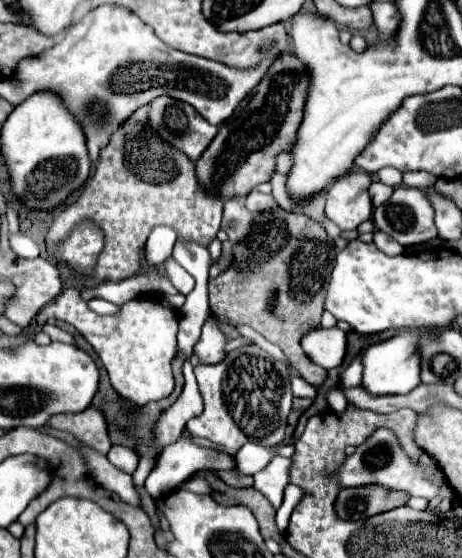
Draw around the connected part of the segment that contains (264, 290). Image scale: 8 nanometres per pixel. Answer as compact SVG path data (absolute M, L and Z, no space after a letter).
M278 207L274 211L256 215L250 237L234 245L234 263L230 265L230 269L208 281L212 313L216 313L226 323L232 323L232 325L244 323L256 329L264 339L278 345L284 351L290 365L294 367L294 371L314 387L320 387L326 381L328 373L326 369L314 365L306 357L306 353L300 347L300 337L304 337L304 333L320 325L326 287L328 287L328 279L334 265L334 255L336 255L332 243L334 241L326 235L326 231L314 219L300 213L284 211Z

